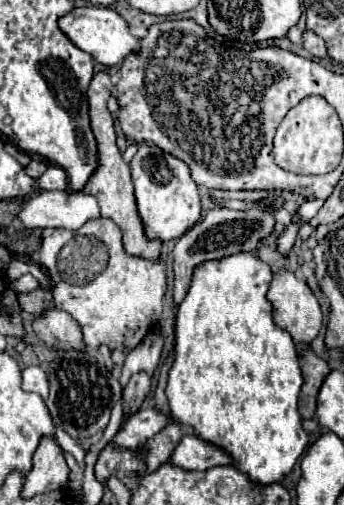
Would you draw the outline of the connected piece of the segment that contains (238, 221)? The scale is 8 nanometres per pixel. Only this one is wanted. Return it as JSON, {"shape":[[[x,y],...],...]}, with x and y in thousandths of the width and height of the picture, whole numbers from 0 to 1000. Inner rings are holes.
{"shape":[[[773,394],[721,418],[674,418],[657,410],[616,414],[581,442],[517,473],[506,489],[506,600],[535,592],[535,576],[547,576],[547,552],[558,549],[558,529],[570,521],[587,521],[593,513],[640,513],[640,505],[680,505],[686,497],[738,497],[750,477],[797,457],[797,426],[767,414],[773,402],[797,402],[797,394]]]}

